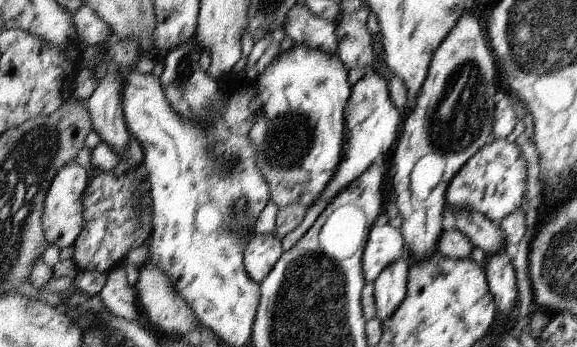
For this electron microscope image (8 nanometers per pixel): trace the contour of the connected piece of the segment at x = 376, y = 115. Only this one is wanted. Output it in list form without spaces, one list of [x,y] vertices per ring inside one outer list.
[[[374,71],[368,72],[355,84],[355,92],[351,93],[351,104],[347,107],[347,156],[342,156],[339,172],[335,171],[335,180],[327,185],[327,190],[318,196],[321,200],[330,201],[337,198],[346,186],[362,175],[377,160],[383,158],[387,150],[397,140],[399,134],[399,111],[391,102],[390,90],[387,90],[387,80]]]

